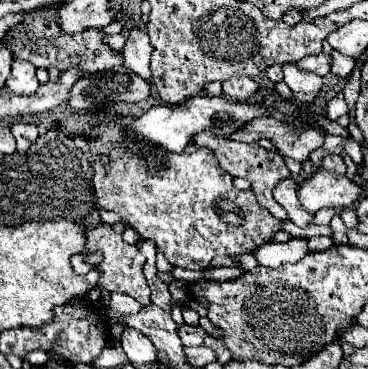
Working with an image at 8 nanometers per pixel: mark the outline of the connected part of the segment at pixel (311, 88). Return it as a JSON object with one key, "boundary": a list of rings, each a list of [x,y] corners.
{"boundary":[[[293,63],[291,65],[285,65],[283,67],[283,73],[285,73],[285,83],[287,87],[291,89],[293,93],[293,99],[301,105],[311,105],[323,85],[323,79],[315,73],[309,73],[309,71],[299,71]]]}

